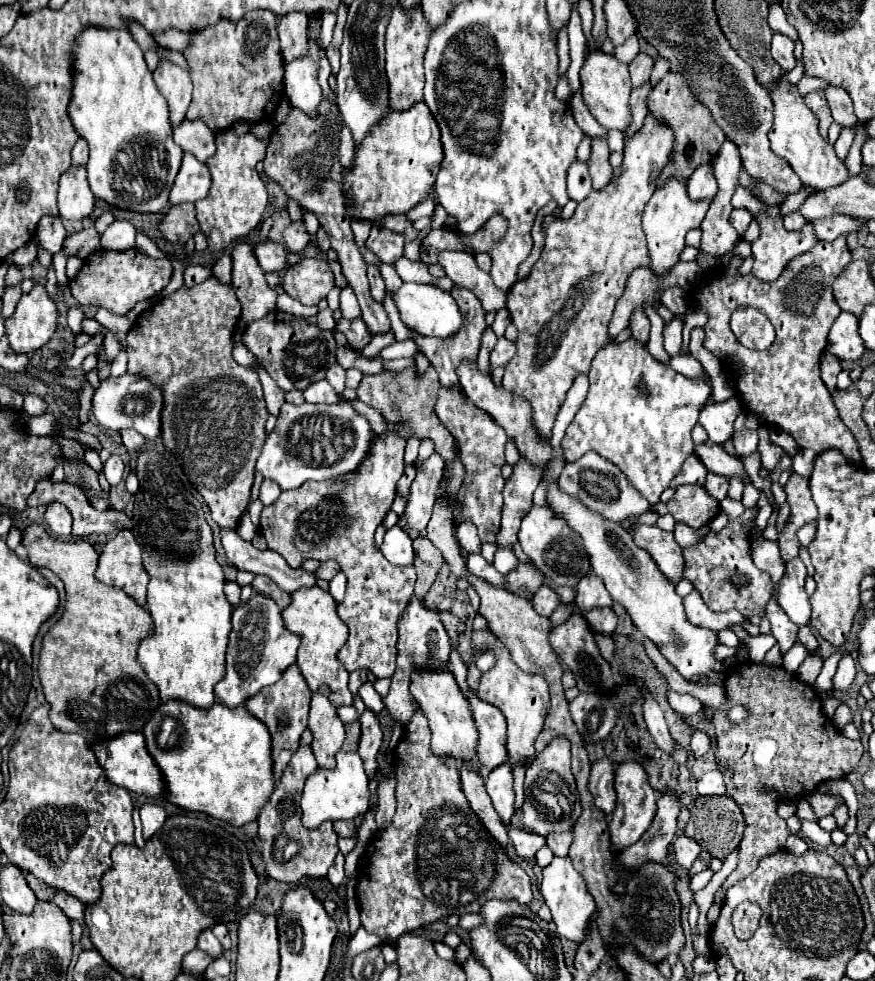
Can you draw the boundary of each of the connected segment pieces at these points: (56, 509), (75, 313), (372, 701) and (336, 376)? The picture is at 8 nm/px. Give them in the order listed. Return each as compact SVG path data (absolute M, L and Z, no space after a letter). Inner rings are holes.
M49 502L43 516L55 536L69 536L71 534L71 512L61 502Z
M71 306L69 310L67 310L67 324L69 324L69 328L73 330L73 334L79 334L81 332L81 320L83 320L85 316L83 316L83 310L79 310L77 306Z
M365 682L365 684L359 688L359 696L363 698L365 706L371 708L373 712L381 712L381 710L383 710L383 698L379 696L379 692L373 688L371 682Z
M333 364L331 370L327 370L327 380L329 384L341 394L343 388L345 388L346 371L339 366L339 364Z

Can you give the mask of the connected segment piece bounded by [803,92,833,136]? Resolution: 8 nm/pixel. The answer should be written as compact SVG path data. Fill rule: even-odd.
M809 92L803 96L803 100L813 110L813 114L819 118L819 134L827 136L827 130L829 130L833 118L831 118L831 110L827 106L827 100L823 98L823 92Z

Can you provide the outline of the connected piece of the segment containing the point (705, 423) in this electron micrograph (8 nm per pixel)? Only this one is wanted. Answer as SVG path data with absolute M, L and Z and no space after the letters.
M733 396L725 402L709 402L701 408L699 414L699 424L707 430L709 440L715 444L723 444L733 436L733 422L739 416L737 414L737 404L741 408L741 402Z

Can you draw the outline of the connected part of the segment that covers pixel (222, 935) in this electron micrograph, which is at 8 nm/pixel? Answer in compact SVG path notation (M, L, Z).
M217 924L215 928L213 928L213 932L215 932L215 936L223 942L224 953L228 953L231 947L231 938L229 938L229 930L227 930L227 926L225 924Z

